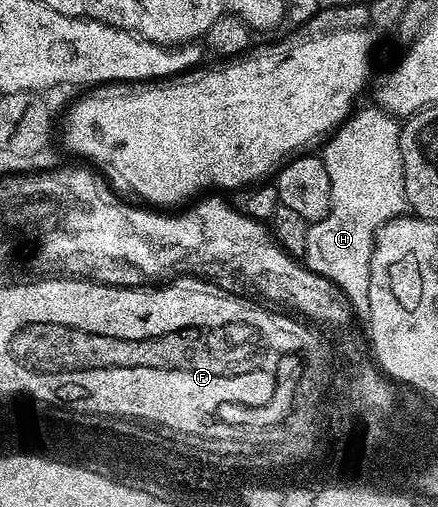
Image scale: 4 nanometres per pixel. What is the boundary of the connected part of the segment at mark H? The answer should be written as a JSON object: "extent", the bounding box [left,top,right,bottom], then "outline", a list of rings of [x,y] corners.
{"extent":[304,106,408,314],"outline":[[[377,106],[360,108],[325,141],[327,142],[326,152],[321,153],[321,158],[326,164],[328,178],[332,182],[332,206],[324,219],[310,225],[304,264],[306,263],[305,267],[316,273],[319,278],[331,280],[343,296],[348,298],[351,309],[355,313],[366,314],[370,311],[368,278],[374,253],[374,237],[389,220],[403,215],[408,205],[404,190],[402,155],[400,154],[399,121],[389,112],[384,112]]]}

